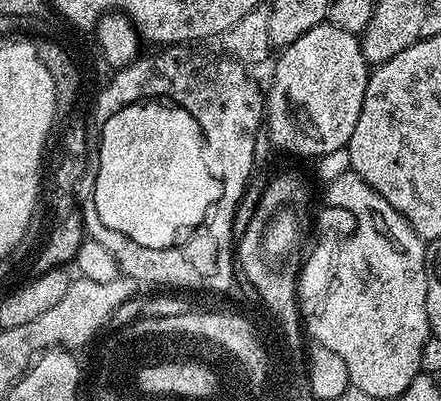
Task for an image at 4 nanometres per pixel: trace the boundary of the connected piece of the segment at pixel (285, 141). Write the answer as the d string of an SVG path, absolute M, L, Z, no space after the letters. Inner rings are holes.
M328 23L311 27L294 42L280 50L281 58L273 69L273 86L267 89L267 133L269 141L285 153L316 159L325 153L348 146L351 131L359 123L363 95L369 82L371 66L366 61L361 42L354 34Z

